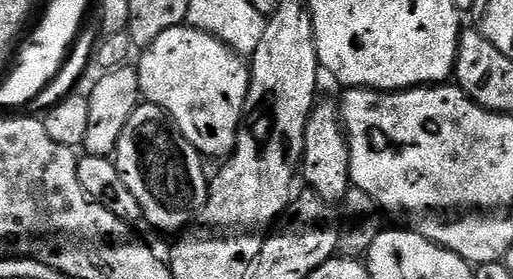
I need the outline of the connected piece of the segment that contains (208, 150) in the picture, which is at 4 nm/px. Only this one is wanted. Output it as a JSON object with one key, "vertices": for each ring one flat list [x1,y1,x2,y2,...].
{"vertices":[[189,26,164,30,164,34,160,34,160,38,156,38,156,42,152,42,139,56,142,57,136,60,136,67,145,103,163,108,179,132,184,134,188,143,203,157,229,157,238,144,238,133,243,127,244,113,247,111,246,96,250,92,249,63,212,34]]}

